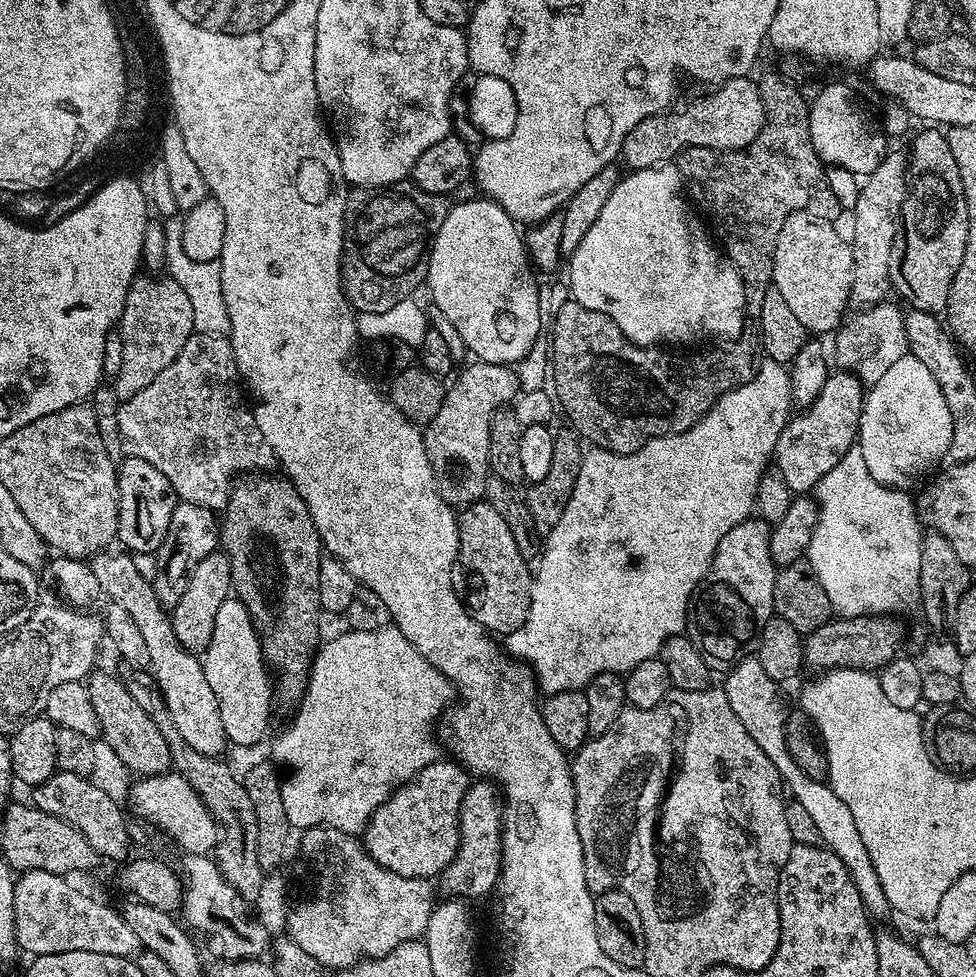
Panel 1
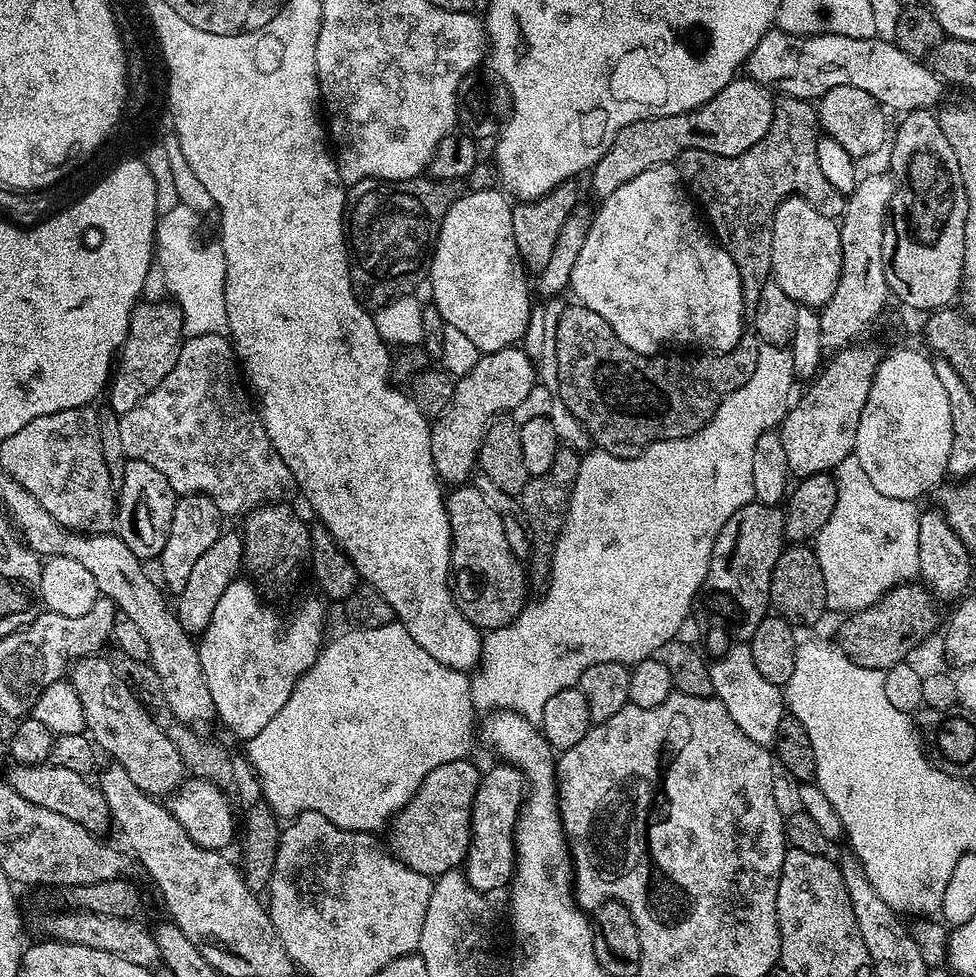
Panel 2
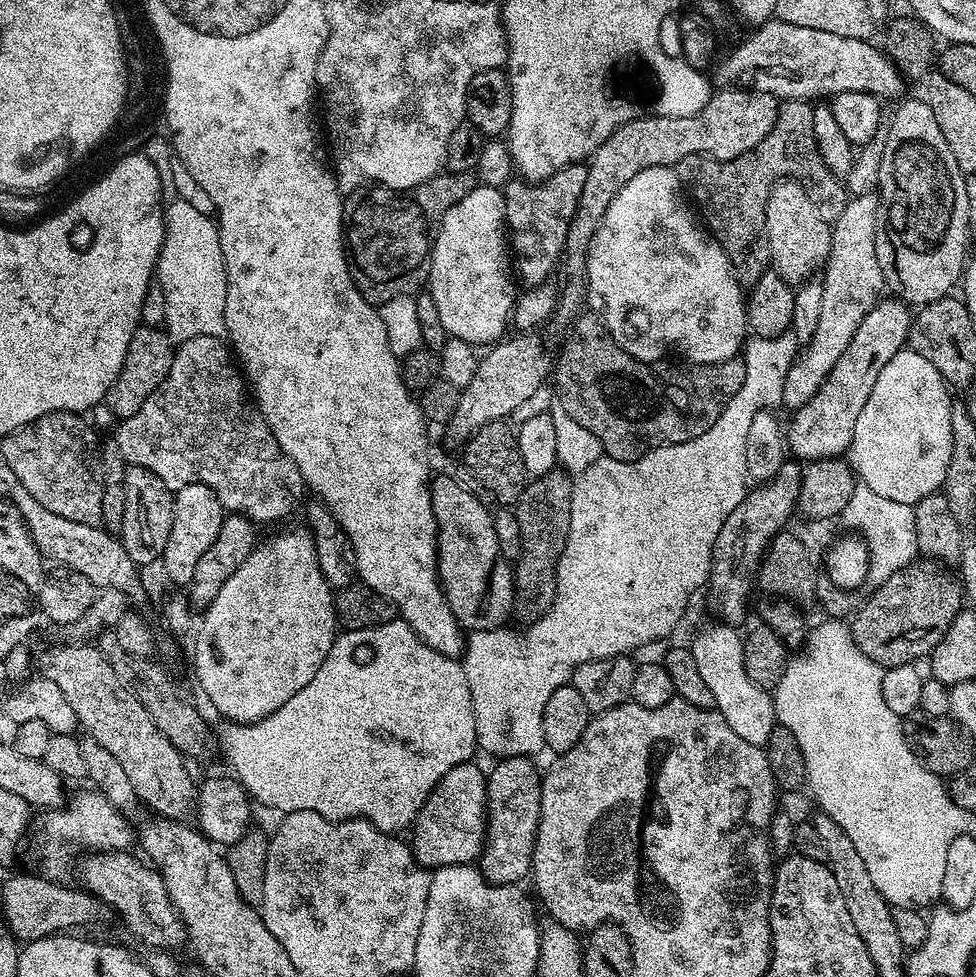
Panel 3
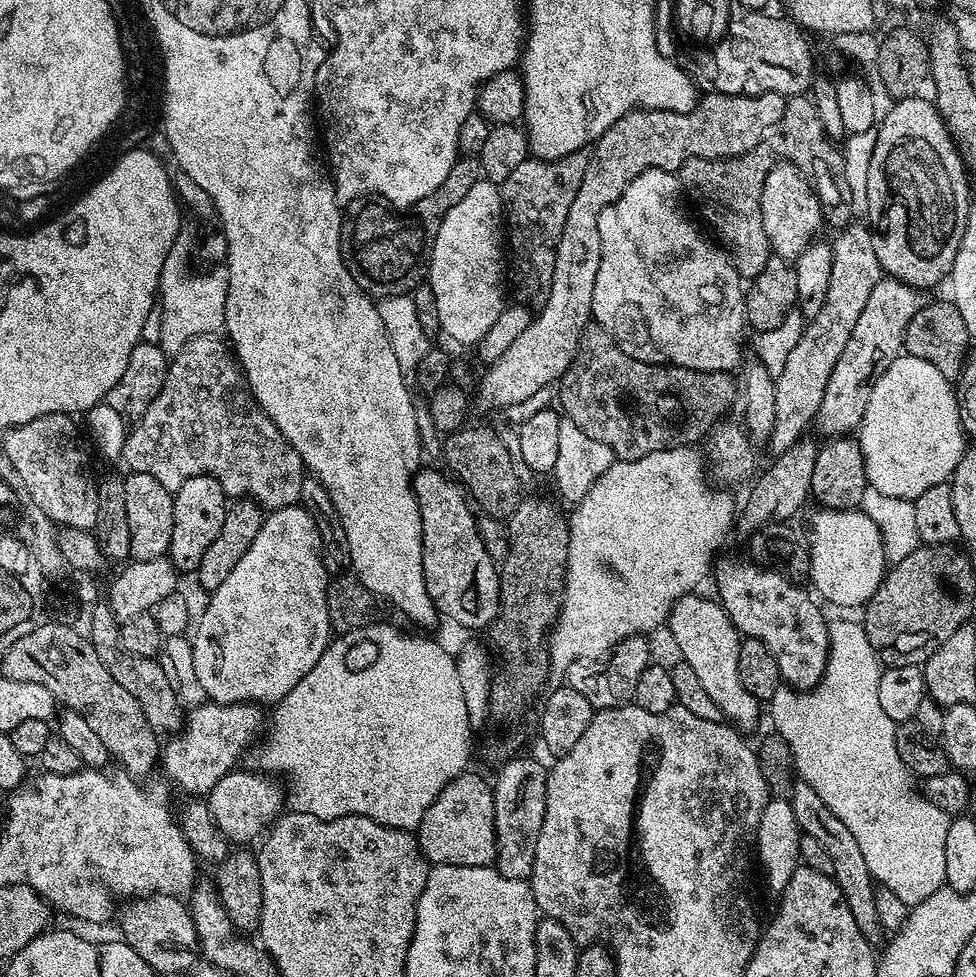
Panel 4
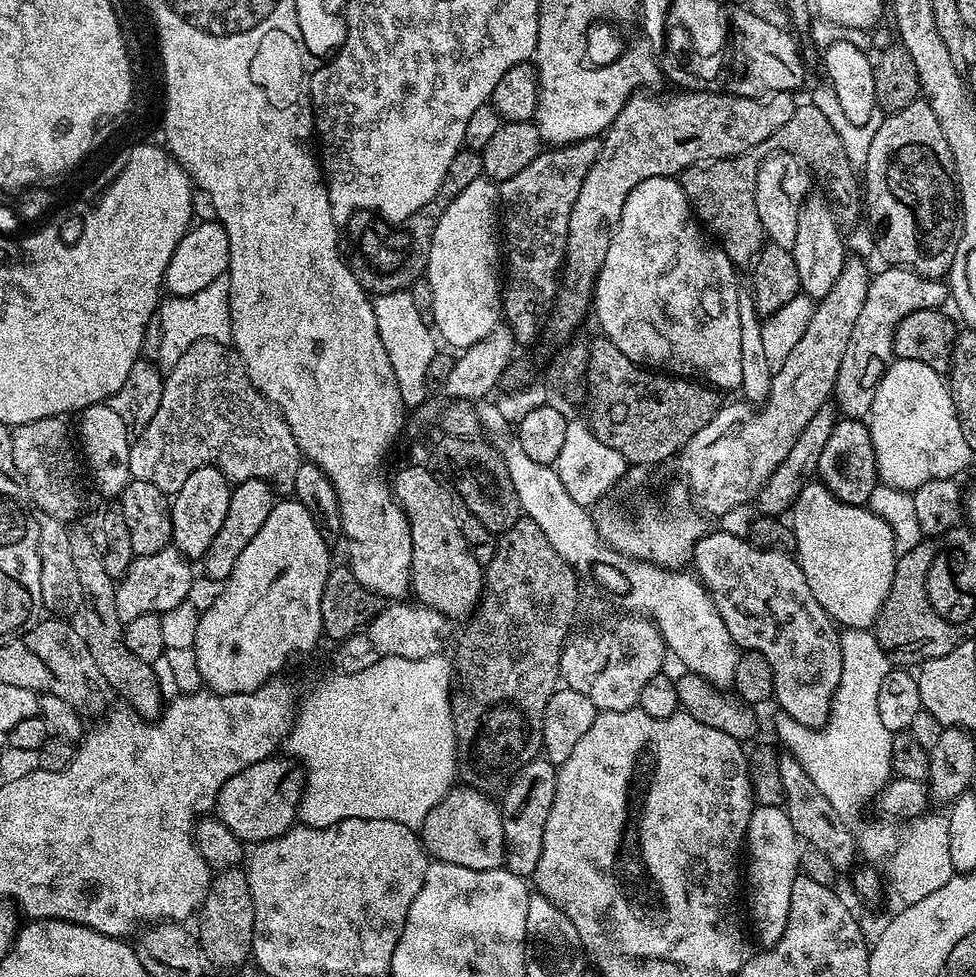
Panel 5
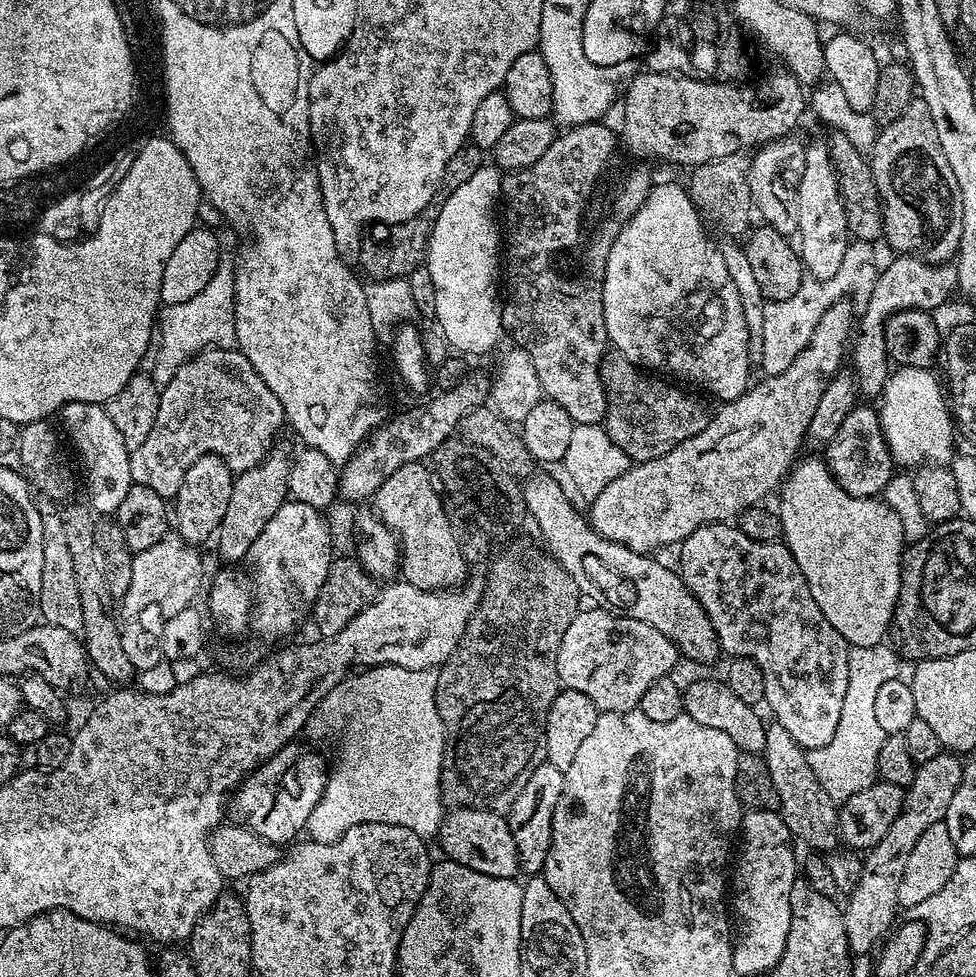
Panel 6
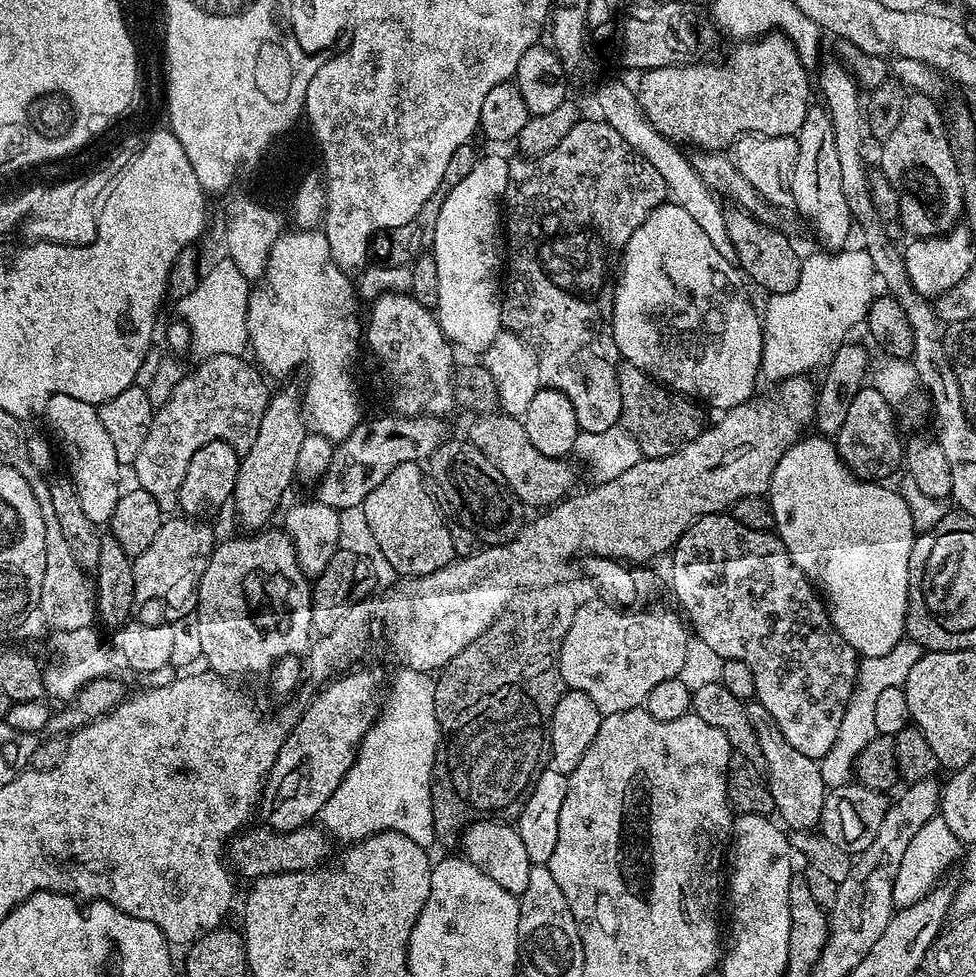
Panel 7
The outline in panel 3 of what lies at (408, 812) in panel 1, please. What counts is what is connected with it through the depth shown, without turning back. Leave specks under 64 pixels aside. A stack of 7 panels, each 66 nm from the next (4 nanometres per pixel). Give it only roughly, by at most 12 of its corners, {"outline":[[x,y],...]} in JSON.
{"outline":[[459,764],[410,825],[435,870],[479,861],[488,777]]}

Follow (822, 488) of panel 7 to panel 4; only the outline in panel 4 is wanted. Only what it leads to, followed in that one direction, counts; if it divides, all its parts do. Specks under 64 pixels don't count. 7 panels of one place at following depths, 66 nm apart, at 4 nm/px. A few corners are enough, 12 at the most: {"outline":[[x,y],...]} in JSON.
{"outline":[[816,510],[811,587],[859,609],[884,581],[882,534],[862,510]]}

